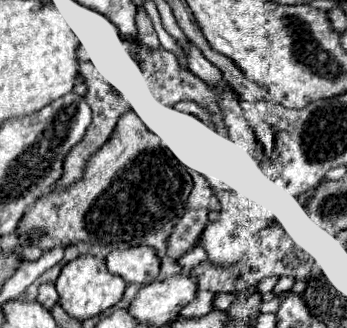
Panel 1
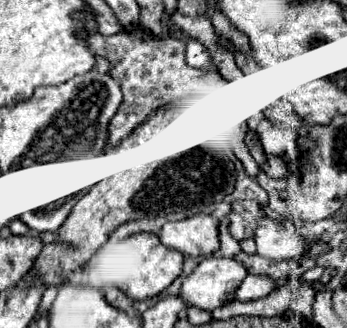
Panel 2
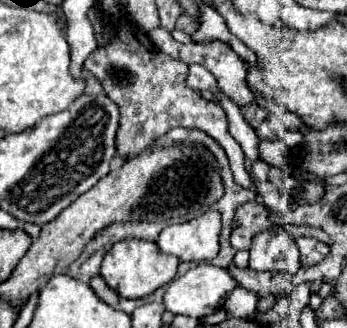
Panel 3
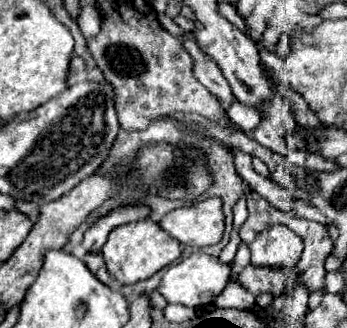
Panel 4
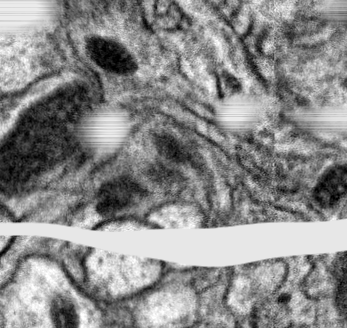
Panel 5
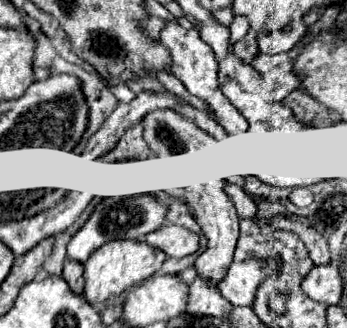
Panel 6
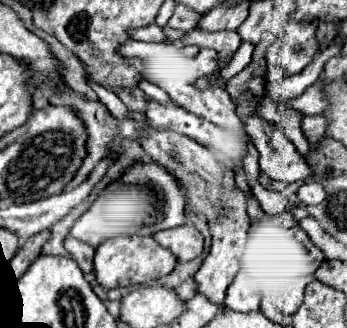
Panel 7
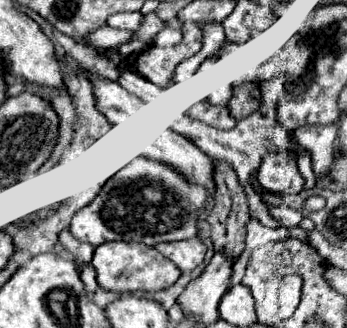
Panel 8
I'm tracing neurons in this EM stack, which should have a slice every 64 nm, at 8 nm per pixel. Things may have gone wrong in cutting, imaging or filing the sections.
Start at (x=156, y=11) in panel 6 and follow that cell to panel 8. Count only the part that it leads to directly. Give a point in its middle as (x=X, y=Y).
(x=134, y=21)

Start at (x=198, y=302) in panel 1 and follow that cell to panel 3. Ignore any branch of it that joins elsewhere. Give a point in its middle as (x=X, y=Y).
(x=241, y=304)

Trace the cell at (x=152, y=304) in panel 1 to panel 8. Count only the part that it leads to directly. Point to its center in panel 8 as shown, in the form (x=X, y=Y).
(x=137, y=318)

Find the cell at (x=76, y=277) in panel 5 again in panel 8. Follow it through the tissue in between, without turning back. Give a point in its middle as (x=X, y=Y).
(x=83, y=253)

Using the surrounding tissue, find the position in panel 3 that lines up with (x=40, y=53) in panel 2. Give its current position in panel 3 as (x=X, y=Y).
(x=45, y=77)

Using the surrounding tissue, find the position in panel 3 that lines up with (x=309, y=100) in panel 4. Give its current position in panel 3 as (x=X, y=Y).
(x=304, y=112)

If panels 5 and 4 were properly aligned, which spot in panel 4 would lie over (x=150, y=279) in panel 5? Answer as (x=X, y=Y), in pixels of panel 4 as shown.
(x=167, y=257)

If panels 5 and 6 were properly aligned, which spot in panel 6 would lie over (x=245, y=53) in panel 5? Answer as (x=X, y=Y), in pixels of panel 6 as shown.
(x=244, y=51)

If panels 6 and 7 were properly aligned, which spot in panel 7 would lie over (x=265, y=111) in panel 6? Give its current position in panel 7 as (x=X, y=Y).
(x=276, y=143)

